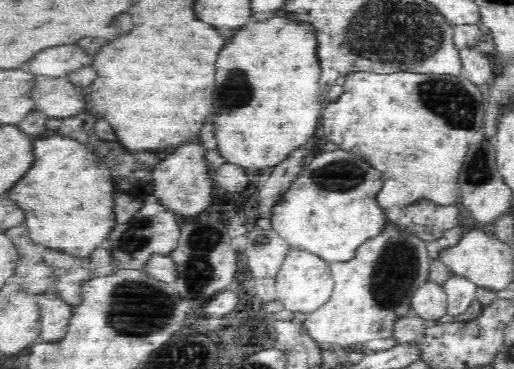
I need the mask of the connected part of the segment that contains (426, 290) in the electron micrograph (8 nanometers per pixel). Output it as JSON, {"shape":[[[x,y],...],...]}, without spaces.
{"shape":[[[427,281],[413,291],[410,300],[411,312],[425,319],[440,319],[447,314],[444,288]]]}

